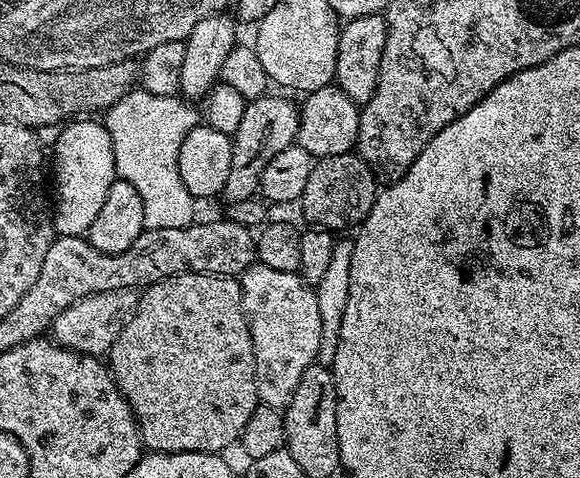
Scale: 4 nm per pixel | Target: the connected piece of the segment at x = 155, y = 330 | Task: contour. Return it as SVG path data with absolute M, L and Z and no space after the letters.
M175 274L147 287L139 297L131 320L126 324L126 328L122 328L118 340L108 351L106 362L122 392L122 396L130 404L136 422L140 425L141 443L152 452L161 454L177 454L178 452L220 454L231 442L233 445L239 439L240 434L246 428L246 420L250 420L250 416L256 411L260 400L256 387L256 357L248 327L248 316L244 313L244 297L240 291L239 281L226 274Z

